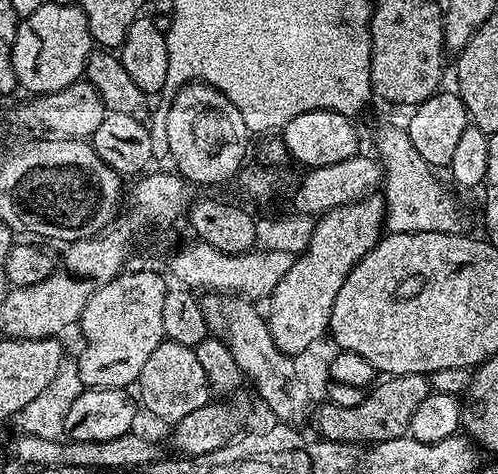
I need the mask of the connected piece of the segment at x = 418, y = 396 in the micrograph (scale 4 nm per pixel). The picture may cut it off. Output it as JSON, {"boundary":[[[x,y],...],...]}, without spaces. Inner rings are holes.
{"boundary":[[[401,374],[385,377],[383,381],[373,385],[365,393],[362,404],[354,404],[354,408],[342,408],[325,401],[324,407],[316,414],[319,437],[329,442],[349,444],[375,444],[405,437],[410,431],[410,420],[414,420],[414,412],[430,393],[429,379],[422,374]]]}

